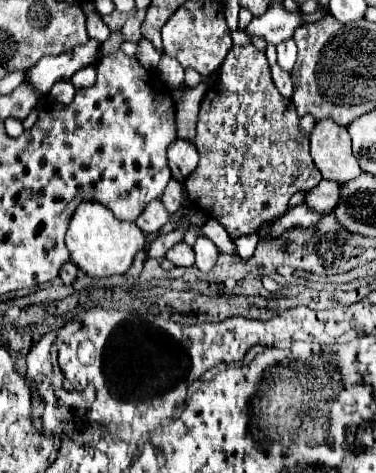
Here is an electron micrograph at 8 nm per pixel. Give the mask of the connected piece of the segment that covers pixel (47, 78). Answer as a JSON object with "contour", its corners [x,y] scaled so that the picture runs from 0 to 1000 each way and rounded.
{"contour":[[[237,85],[221,97],[199,97],[194,110],[178,110],[178,114],[162,114],[146,123],[120,118],[88,144],[72,148],[61,178],[82,182],[88,190],[104,190],[104,199],[125,203],[146,173],[189,169],[189,161],[205,148],[237,140],[258,123],[263,97],[269,93],[258,85]]]}

